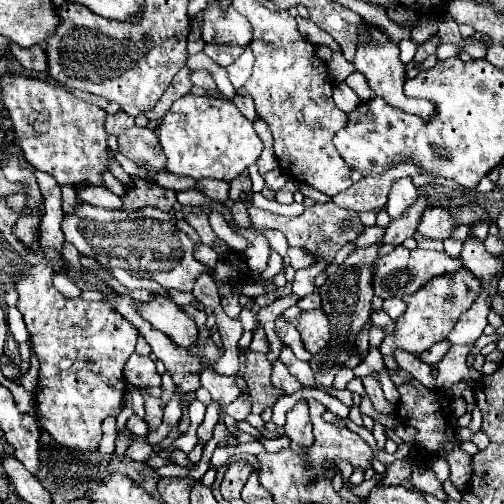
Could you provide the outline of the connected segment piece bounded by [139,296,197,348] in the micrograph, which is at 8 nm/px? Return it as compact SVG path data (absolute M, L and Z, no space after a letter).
M155 296L151 304L139 304L141 316L155 328L171 336L181 348L189 348L197 338L195 322L171 300Z

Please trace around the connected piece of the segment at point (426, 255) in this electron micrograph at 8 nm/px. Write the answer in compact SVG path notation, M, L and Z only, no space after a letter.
M395 246L389 254L377 258L377 276L373 280L375 284L375 296L379 298L401 298L405 294L417 292L421 286L425 286L431 278L451 274L463 268L461 258L451 258L447 252L435 252L435 250L407 250L405 246Z

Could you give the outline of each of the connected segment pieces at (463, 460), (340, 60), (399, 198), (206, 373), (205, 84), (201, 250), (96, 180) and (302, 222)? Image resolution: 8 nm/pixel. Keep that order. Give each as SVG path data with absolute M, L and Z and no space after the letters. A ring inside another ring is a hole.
M455 446L451 452L445 452L445 454L441 454L441 456L445 456L447 462L449 462L449 468L451 468L449 478L451 478L451 482L453 482L459 490L465 488L465 486L469 484L471 474L473 474L473 470L471 470L471 456L465 454L465 452L461 452L459 446Z
M333 52L333 62L329 64L329 72L331 72L331 76L333 76L335 82L345 80L353 70L355 68L353 68L351 62L347 62L339 52Z
M401 178L397 180L391 190L389 190L389 202L387 202L387 212L395 220L399 218L409 206L413 206L417 200L417 188L413 186L411 178Z
M205 368L201 372L201 386L211 392L213 400L217 400L221 404L221 408L227 406L229 402L233 402L241 394L235 376L223 376L223 374L215 372L213 368Z
M195 70L193 76L191 76L191 80L193 80L193 84L197 88L205 88L205 90L215 88L215 82L213 82L213 78L211 78L211 74L207 70Z
M197 242L195 244L195 260L199 260L207 270L213 270L215 264L217 264L217 254L213 248Z
M5 76L1 84L3 104L31 166L51 174L59 184L101 184L101 172L107 170L109 160L107 132L103 128L107 112L43 80Z
M327 202L327 204L313 204L311 208L307 208L303 214L291 218L291 216L279 216L279 214L273 214L273 212L267 212L267 210L261 210L261 208L249 208L249 216L251 216L251 222L255 228L259 230L281 230L287 240L289 240L289 246L299 246L307 252L311 252L317 260L329 260L329 264L333 264L337 252L345 246L345 244L351 244L359 238L359 234L365 230L363 222L359 219L359 214L355 210L345 210L345 208L339 208L337 204L333 202ZM349 218L353 222L353 230L351 232L341 232L339 230L339 222Z

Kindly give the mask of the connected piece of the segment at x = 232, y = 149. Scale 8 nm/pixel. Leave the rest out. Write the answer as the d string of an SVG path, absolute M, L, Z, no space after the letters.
M187 94L161 118L155 130L167 156L167 172L191 178L215 178L231 182L257 162L263 144L253 124L231 100Z

